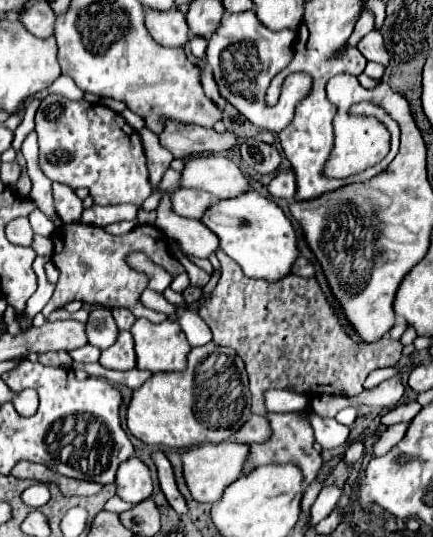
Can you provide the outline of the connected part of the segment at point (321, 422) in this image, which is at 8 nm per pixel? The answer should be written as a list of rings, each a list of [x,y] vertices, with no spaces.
[[[310,409],[310,425],[314,429],[316,443],[322,445],[322,449],[334,449],[346,443],[350,429],[346,425],[340,425],[336,419],[320,419]]]

